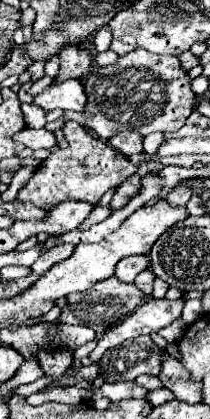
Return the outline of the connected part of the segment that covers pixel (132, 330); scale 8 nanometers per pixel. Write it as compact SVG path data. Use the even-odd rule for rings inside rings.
M166 298L146 300L128 318L124 318L118 326L106 330L100 336L98 346L90 352L90 358L94 362L98 362L100 354L104 354L108 348L120 346L128 338L136 338L140 334L152 334L152 332L166 328L180 316L182 306L184 306L184 300L166 300Z

